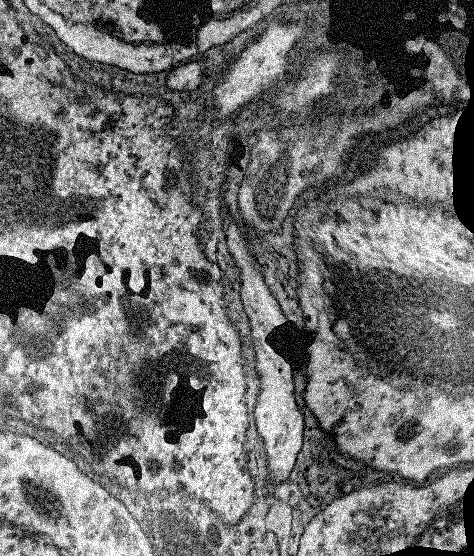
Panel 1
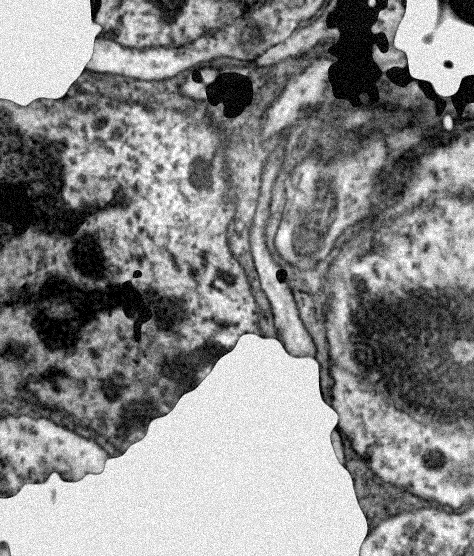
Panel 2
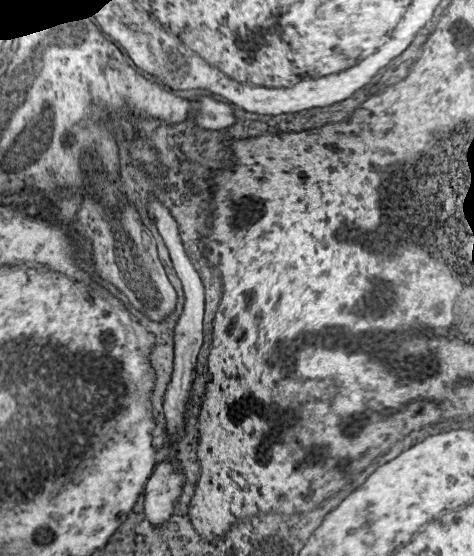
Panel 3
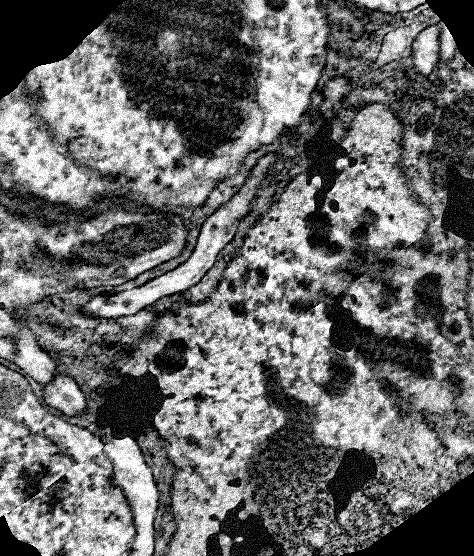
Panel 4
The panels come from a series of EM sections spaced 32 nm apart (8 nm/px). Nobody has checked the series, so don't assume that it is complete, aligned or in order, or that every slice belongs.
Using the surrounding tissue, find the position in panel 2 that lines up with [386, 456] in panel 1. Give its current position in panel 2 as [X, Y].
[420, 481]

